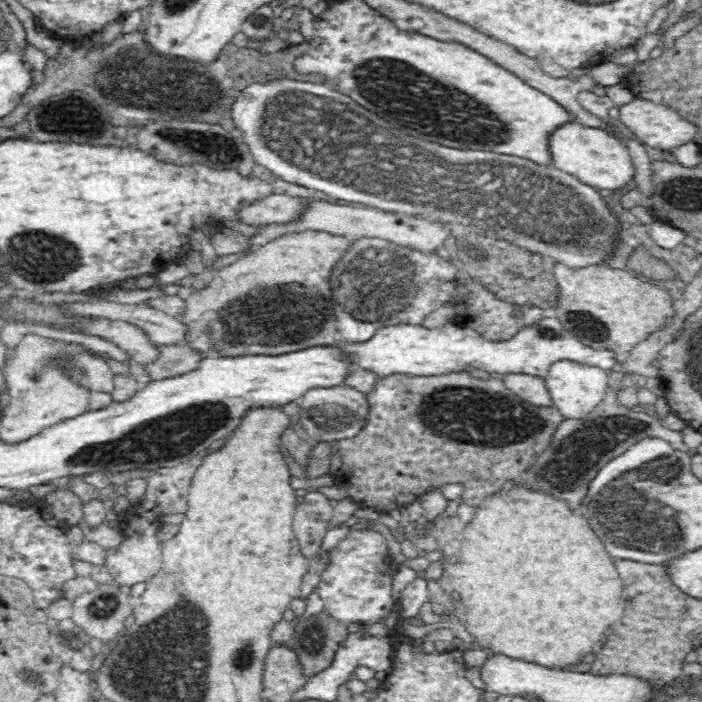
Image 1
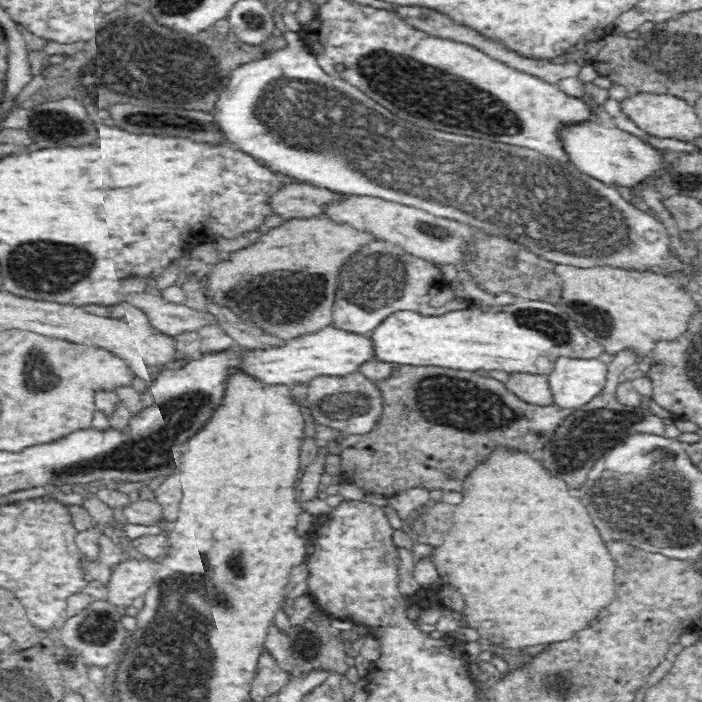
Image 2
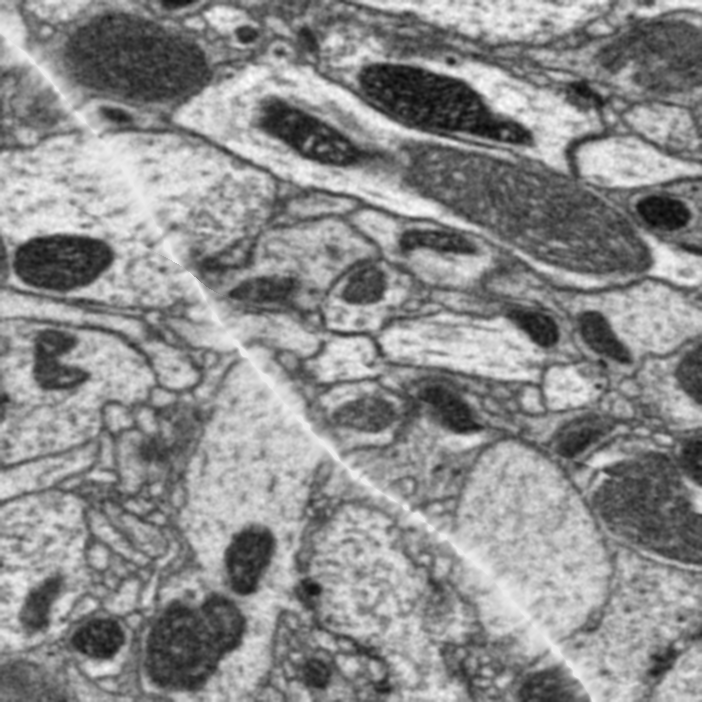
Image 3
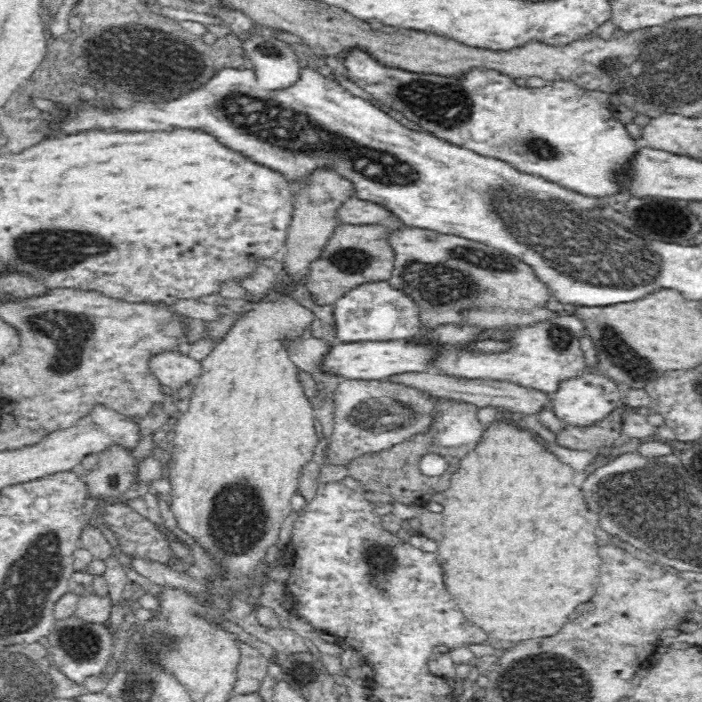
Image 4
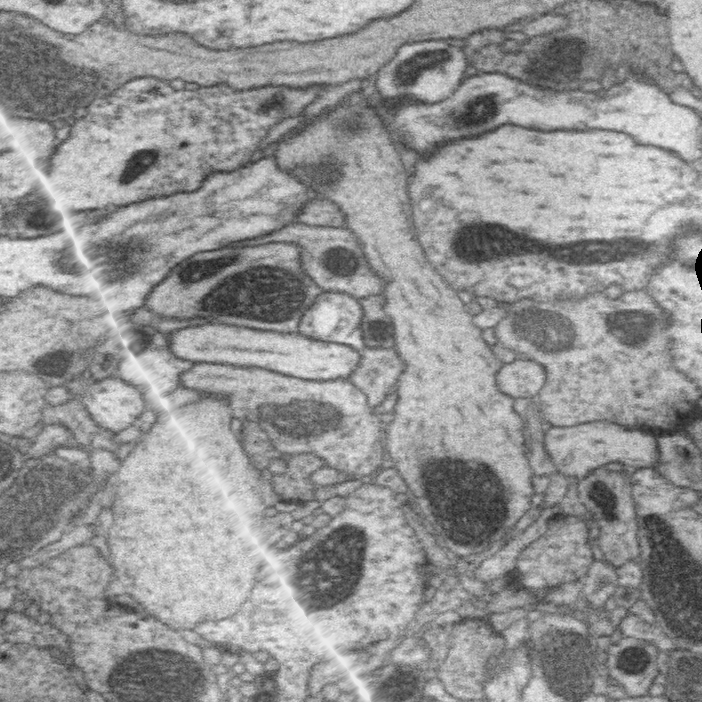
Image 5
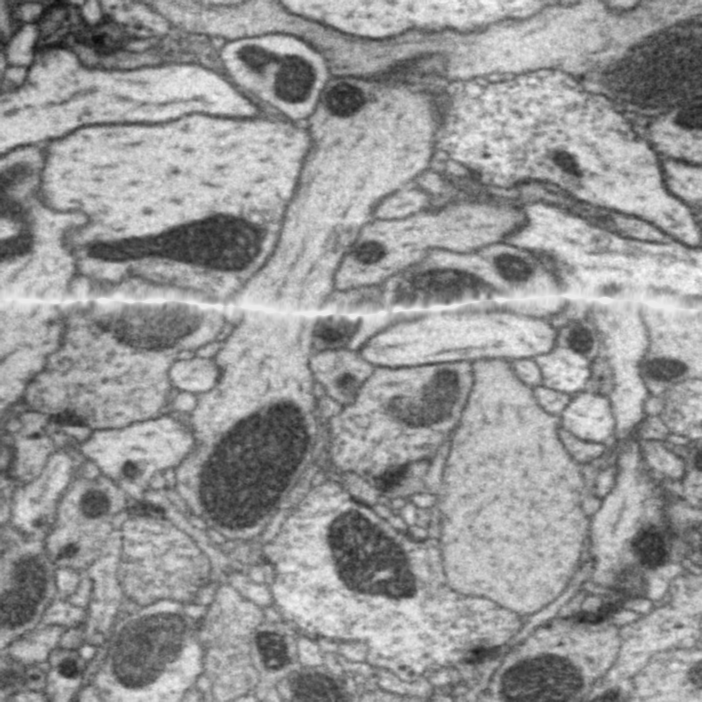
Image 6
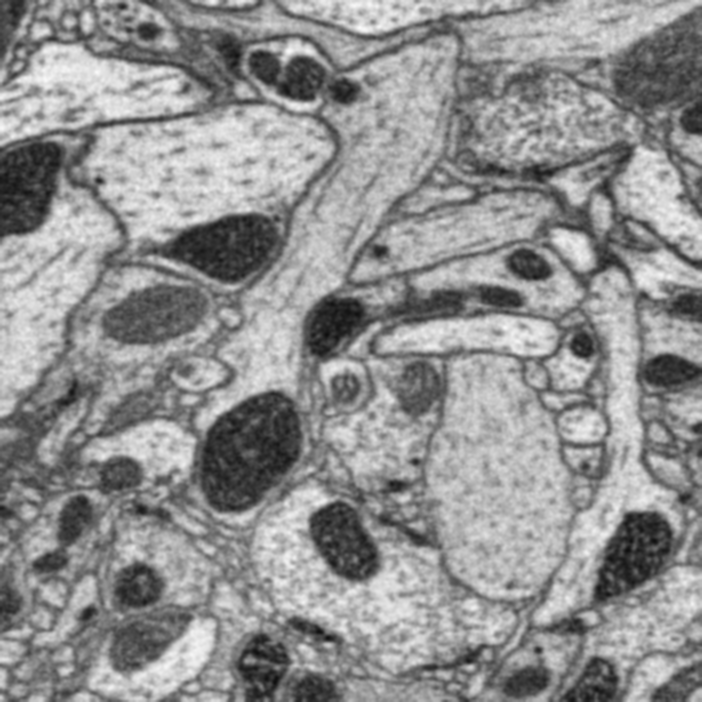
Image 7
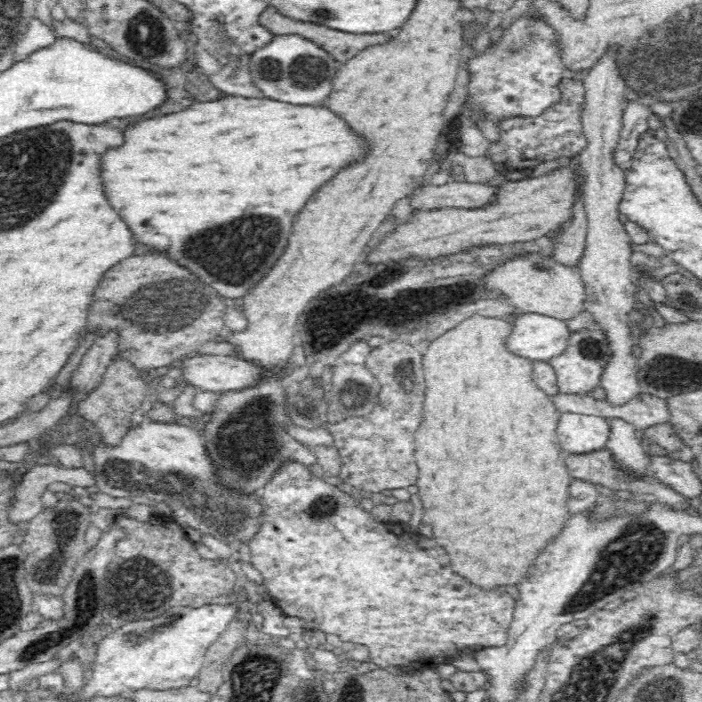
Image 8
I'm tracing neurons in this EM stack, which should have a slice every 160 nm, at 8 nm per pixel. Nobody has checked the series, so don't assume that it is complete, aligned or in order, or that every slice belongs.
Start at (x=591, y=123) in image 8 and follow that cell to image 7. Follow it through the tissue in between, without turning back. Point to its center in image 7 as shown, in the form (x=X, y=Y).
(x=618, y=547)

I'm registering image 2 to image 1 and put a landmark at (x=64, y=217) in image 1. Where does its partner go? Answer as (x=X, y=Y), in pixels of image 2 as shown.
(x=66, y=228)

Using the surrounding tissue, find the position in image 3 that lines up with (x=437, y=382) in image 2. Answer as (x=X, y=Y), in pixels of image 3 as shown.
(x=427, y=384)

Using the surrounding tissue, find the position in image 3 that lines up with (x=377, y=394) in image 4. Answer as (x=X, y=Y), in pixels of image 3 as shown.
(x=380, y=393)

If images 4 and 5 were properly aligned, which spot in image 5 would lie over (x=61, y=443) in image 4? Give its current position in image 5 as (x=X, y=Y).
(x=643, y=447)

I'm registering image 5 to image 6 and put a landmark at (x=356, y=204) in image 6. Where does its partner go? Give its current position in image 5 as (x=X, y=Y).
(x=343, y=208)

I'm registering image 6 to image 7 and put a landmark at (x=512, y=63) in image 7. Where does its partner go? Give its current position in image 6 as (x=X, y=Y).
(x=507, y=63)

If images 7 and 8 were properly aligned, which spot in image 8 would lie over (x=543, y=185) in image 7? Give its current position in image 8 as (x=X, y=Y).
(x=543, y=185)

